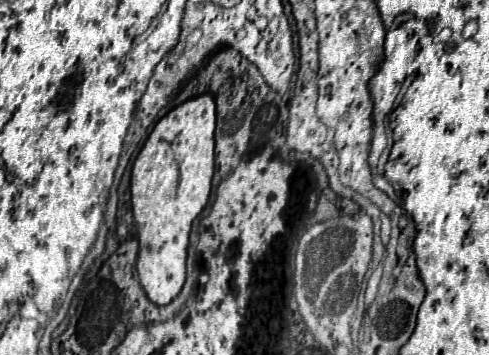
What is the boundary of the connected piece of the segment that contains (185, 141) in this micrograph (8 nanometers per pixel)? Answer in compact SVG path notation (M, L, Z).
M200 95L162 117L132 165L130 193L138 225L138 275L154 305L168 305L186 281L186 255L192 221L208 205L214 175L216 107L210 95Z

